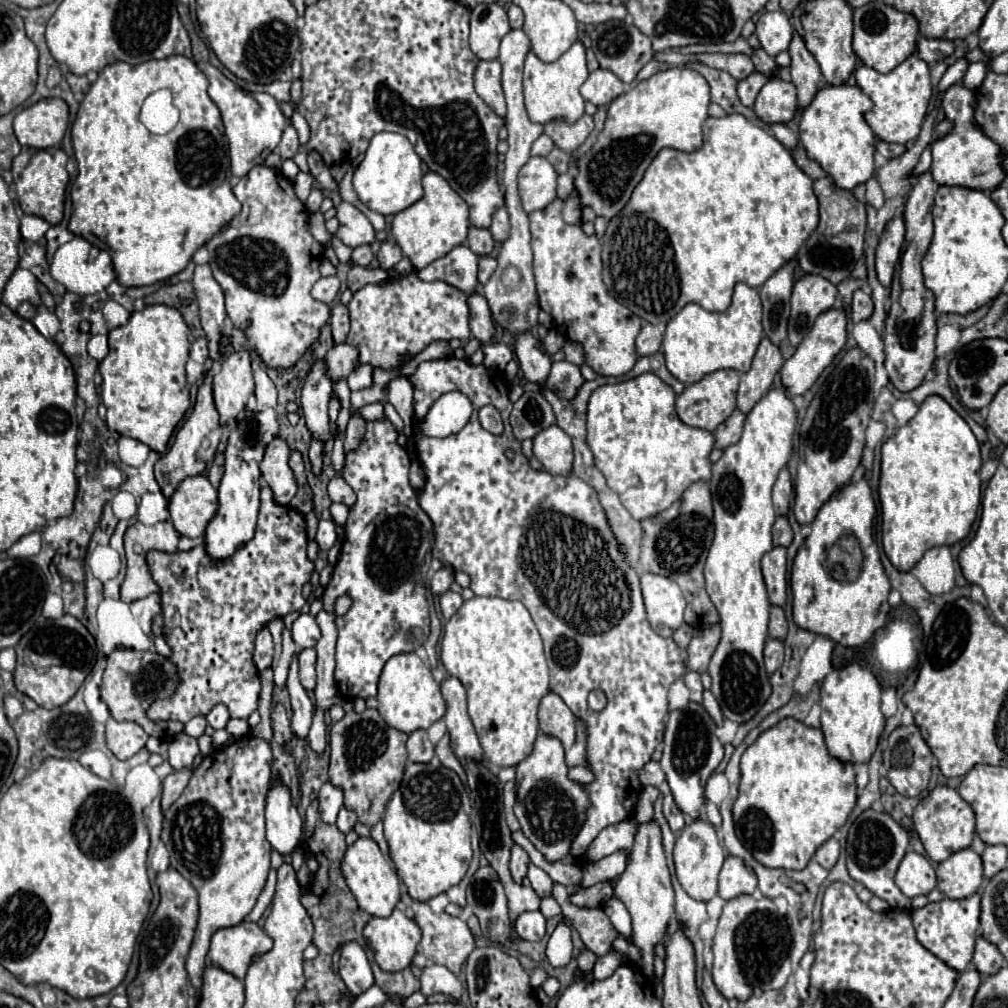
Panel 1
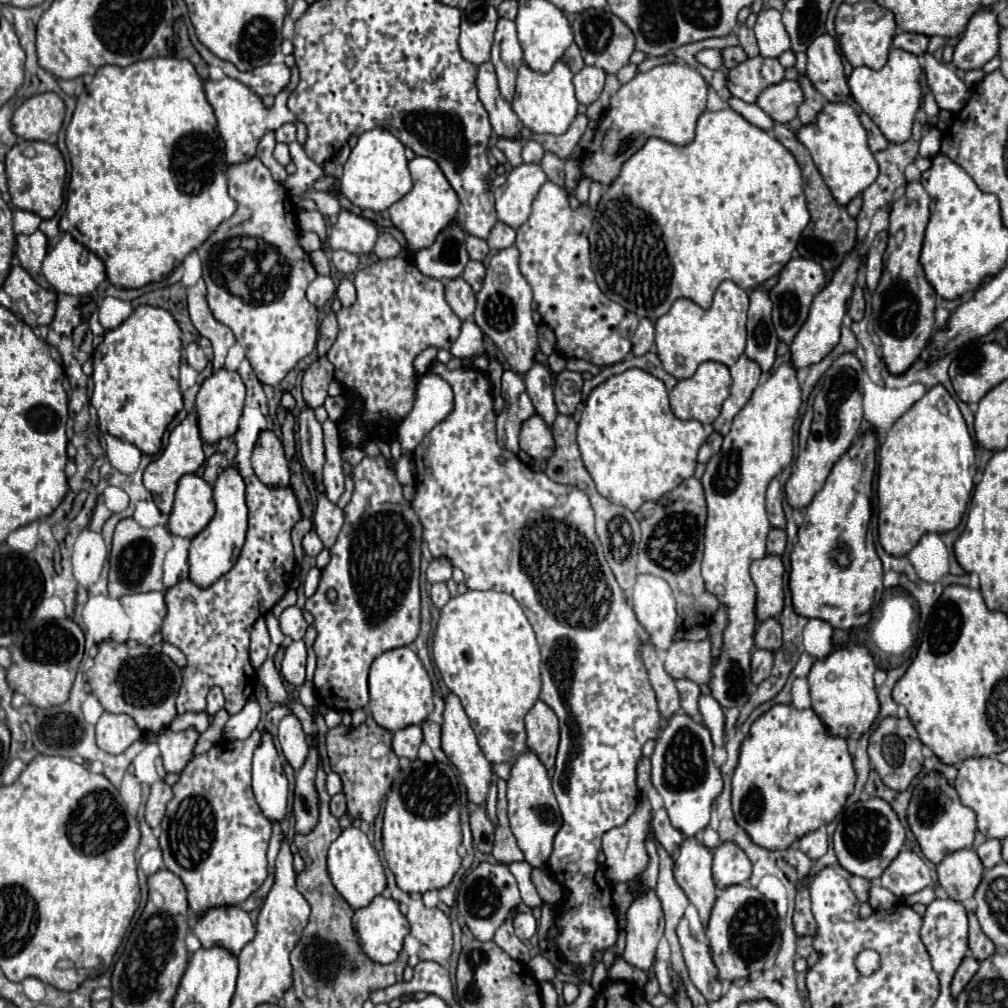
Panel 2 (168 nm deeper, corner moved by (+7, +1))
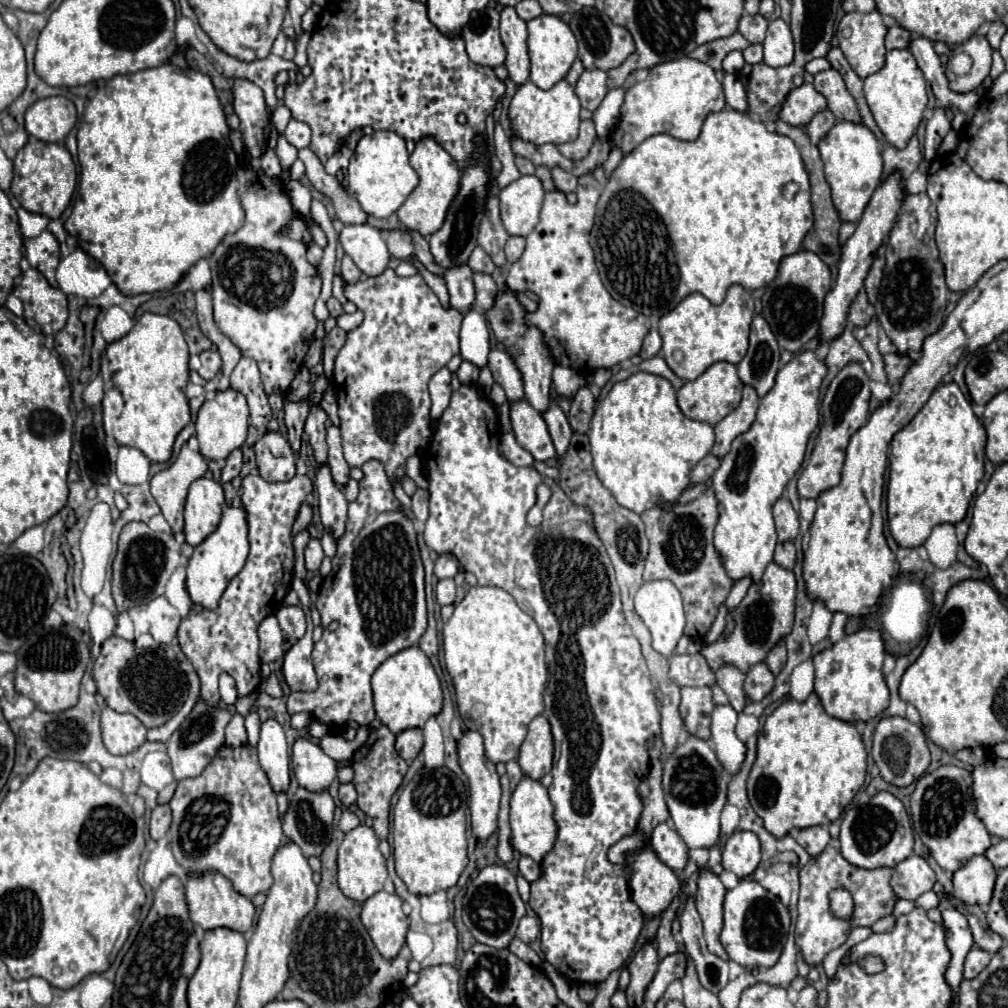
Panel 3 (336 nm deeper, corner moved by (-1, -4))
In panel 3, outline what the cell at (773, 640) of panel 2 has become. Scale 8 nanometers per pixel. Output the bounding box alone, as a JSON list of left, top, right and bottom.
[766,639,786,675]

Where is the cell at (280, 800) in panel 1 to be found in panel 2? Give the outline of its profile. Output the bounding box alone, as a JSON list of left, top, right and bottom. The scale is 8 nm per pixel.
[252,728,288,820]

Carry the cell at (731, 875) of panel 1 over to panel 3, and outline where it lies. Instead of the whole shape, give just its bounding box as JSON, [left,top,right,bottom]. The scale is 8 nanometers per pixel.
[722,831,760,879]

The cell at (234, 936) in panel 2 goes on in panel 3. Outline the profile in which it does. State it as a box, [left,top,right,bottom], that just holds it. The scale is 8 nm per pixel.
[186,873,254,933]

